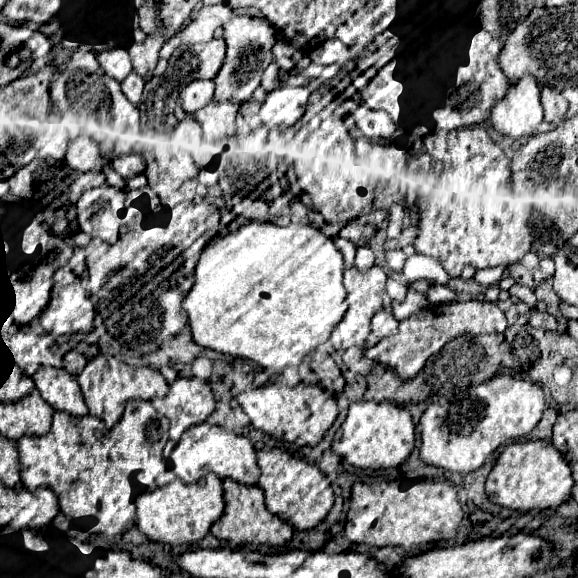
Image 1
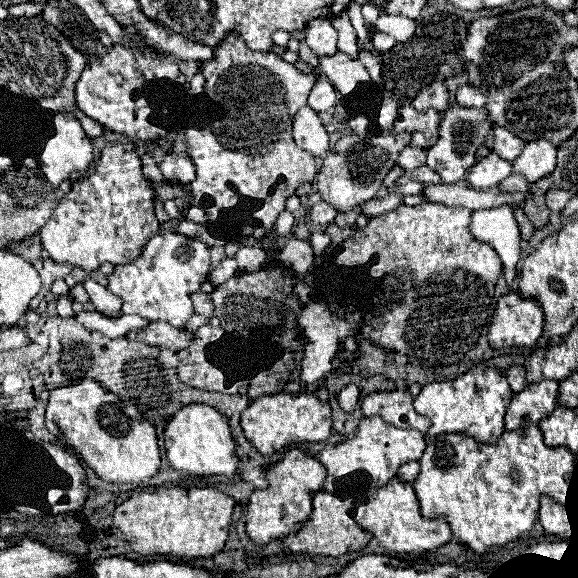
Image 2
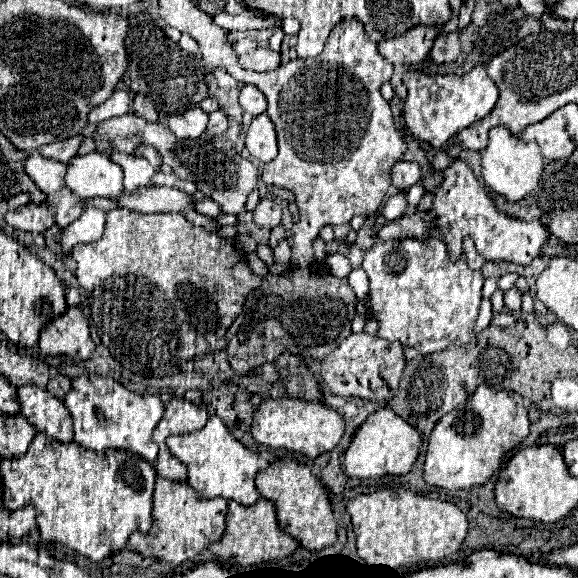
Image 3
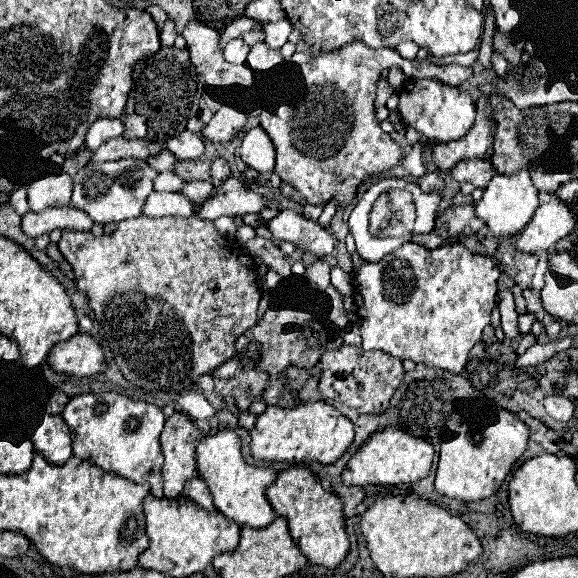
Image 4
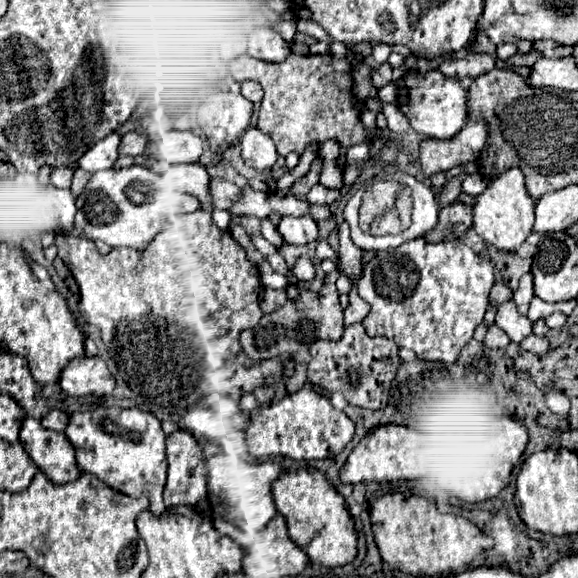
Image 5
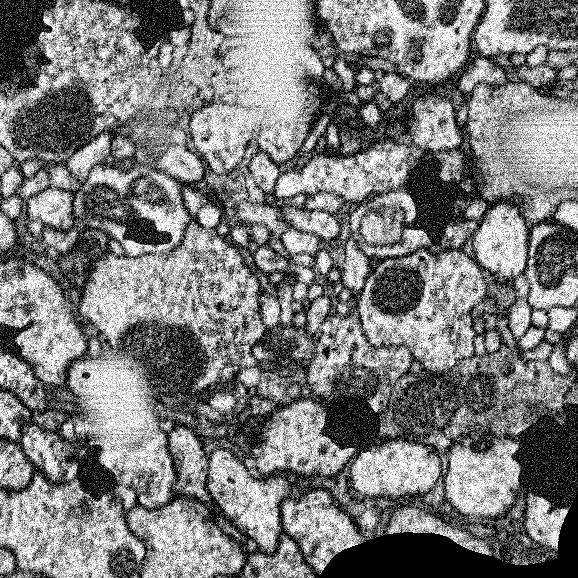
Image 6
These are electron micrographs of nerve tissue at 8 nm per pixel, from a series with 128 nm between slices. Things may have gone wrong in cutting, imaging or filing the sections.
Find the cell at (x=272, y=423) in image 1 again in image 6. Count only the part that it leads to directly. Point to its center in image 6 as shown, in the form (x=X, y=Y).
(x=306, y=438)

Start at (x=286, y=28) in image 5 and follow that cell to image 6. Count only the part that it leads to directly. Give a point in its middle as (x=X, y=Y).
(x=308, y=56)

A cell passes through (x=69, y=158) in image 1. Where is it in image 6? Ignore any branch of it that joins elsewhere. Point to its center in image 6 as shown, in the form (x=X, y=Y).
(x=143, y=209)

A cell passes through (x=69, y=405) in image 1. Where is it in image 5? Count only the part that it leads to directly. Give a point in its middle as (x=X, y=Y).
(x=51, y=451)

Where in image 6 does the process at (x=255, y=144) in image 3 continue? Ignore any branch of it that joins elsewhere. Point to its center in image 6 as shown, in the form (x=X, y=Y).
(x=265, y=172)

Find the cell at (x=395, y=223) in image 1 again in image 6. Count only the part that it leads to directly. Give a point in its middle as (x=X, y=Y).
(x=423, y=301)

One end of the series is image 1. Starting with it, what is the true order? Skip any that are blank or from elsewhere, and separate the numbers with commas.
1, 2, 3, 4, 5, 6

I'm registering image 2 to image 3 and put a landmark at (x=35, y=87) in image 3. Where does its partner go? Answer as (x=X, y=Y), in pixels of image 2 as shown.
(x=542, y=87)

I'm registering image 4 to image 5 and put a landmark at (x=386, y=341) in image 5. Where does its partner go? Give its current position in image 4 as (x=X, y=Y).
(x=388, y=350)

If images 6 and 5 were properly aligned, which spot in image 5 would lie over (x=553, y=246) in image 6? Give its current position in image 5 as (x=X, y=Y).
(x=551, y=237)

